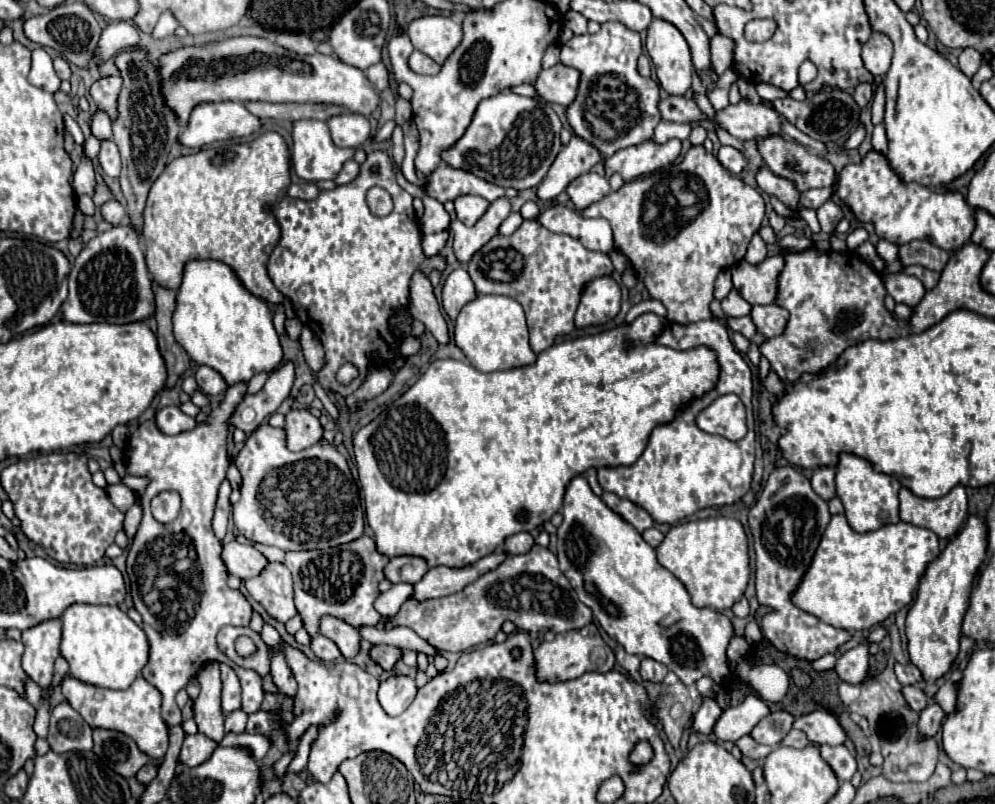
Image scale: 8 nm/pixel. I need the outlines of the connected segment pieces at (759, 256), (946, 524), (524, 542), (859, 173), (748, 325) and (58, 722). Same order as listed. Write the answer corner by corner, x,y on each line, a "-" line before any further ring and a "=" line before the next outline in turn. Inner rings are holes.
754,234
754,238
748,244
748,250
746,250
744,260
750,262
750,264
758,264
764,258
766,258
766,244
764,244
764,240
758,234
=
962,486
952,488
946,496
928,500
900,490
900,520
932,530
938,538
954,538
968,518
968,500
=
520,532
520,534
510,536
504,546
506,546
506,550
508,550
510,554
526,554
534,544
536,544
536,542
534,542
534,538
532,538
530,532
=
870,150
860,164
848,164
836,178
834,194
852,210
858,224
874,224
878,238
892,244
928,240
930,244
954,252
970,240
974,230
974,208
958,192
932,192
920,184
902,182
890,168
884,154
=
726,316
726,320
728,320
728,326
732,332
740,332
748,340
752,340
756,336
756,326
750,320
750,316
742,316
742,318
728,318
=
62,702
50,714
48,742
54,752
92,750
92,728
68,702

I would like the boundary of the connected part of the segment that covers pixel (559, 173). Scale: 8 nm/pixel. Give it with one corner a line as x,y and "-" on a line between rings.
572,136
538,186
538,198
554,200
574,178
590,172
598,162
602,162
602,154
586,140

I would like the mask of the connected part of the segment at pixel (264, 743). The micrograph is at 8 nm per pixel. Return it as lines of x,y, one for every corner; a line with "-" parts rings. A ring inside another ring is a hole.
226,734
226,738
220,742
222,746
232,746
232,744
246,744
246,746
250,746
252,748
252,752
254,752
254,756
256,756
256,760
262,760
264,756
266,756
266,752
274,746
268,738
264,738
264,736
258,736
258,734
240,734
240,736
236,736
236,734

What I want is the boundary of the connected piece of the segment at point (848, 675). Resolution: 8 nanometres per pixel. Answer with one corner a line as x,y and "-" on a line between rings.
860,644
860,646
844,652
838,658
834,670
838,672
838,676
844,682
860,684
868,672
868,644

